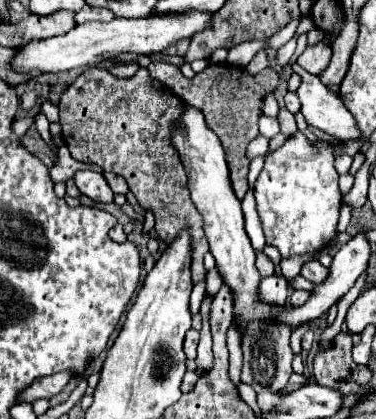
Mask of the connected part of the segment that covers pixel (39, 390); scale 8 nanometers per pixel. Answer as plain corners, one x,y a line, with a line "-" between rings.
61,371
57,375
45,377
45,379
35,379
33,385
29,385
25,393
21,393
21,399
19,401
21,403
23,401
33,403
35,399
51,399
51,397
55,397
57,393
61,393
65,389
65,385
69,383
71,377
73,375
69,371

